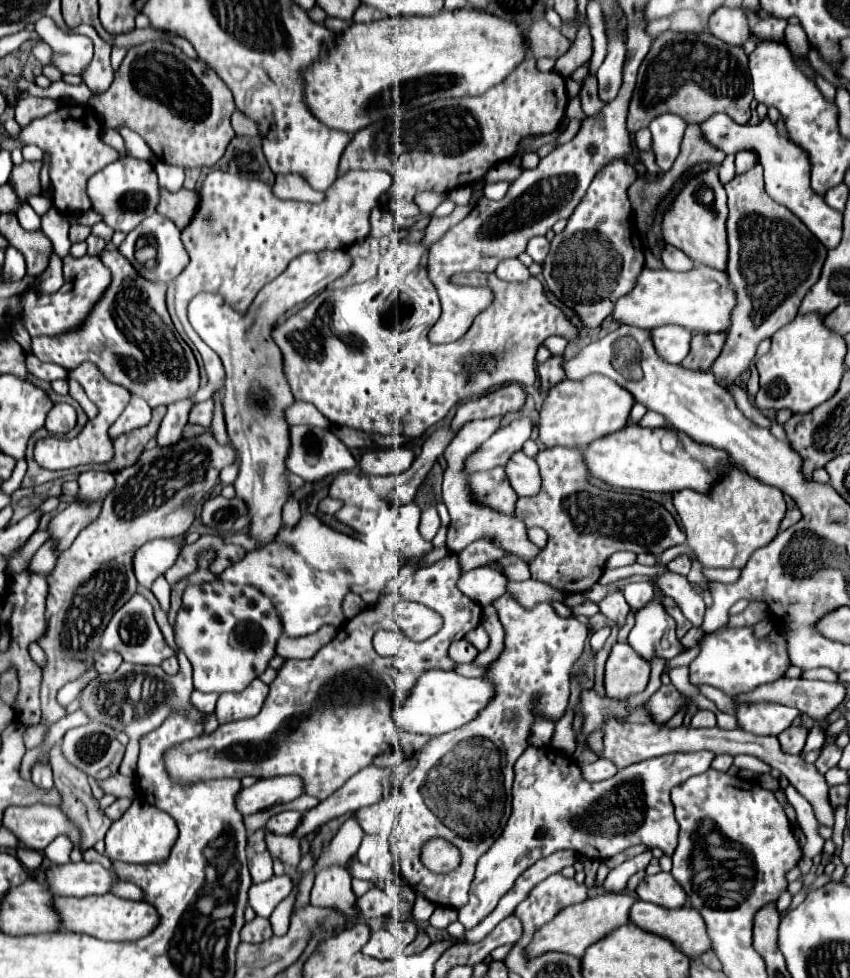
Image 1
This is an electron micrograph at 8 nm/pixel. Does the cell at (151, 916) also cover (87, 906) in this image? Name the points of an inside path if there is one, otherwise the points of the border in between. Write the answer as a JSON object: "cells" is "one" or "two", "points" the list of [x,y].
{"cells":"one","points":[[121,933]]}

